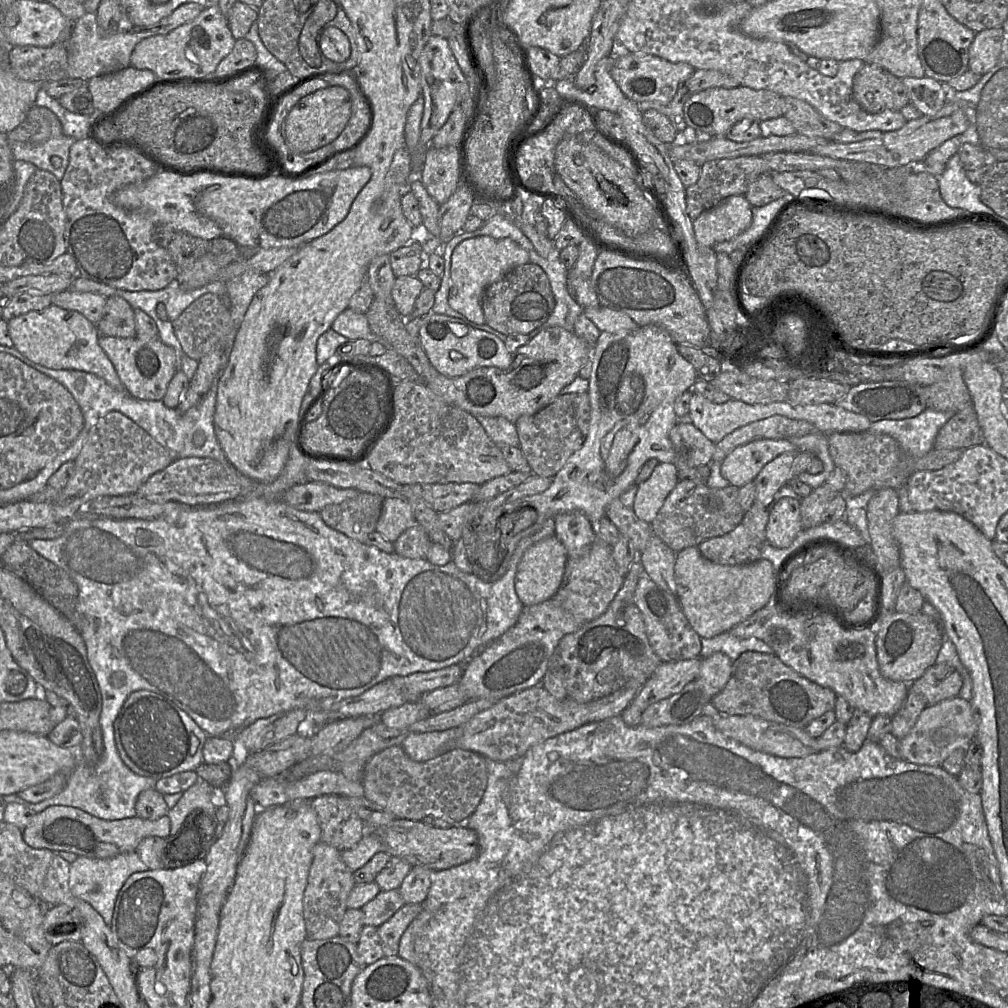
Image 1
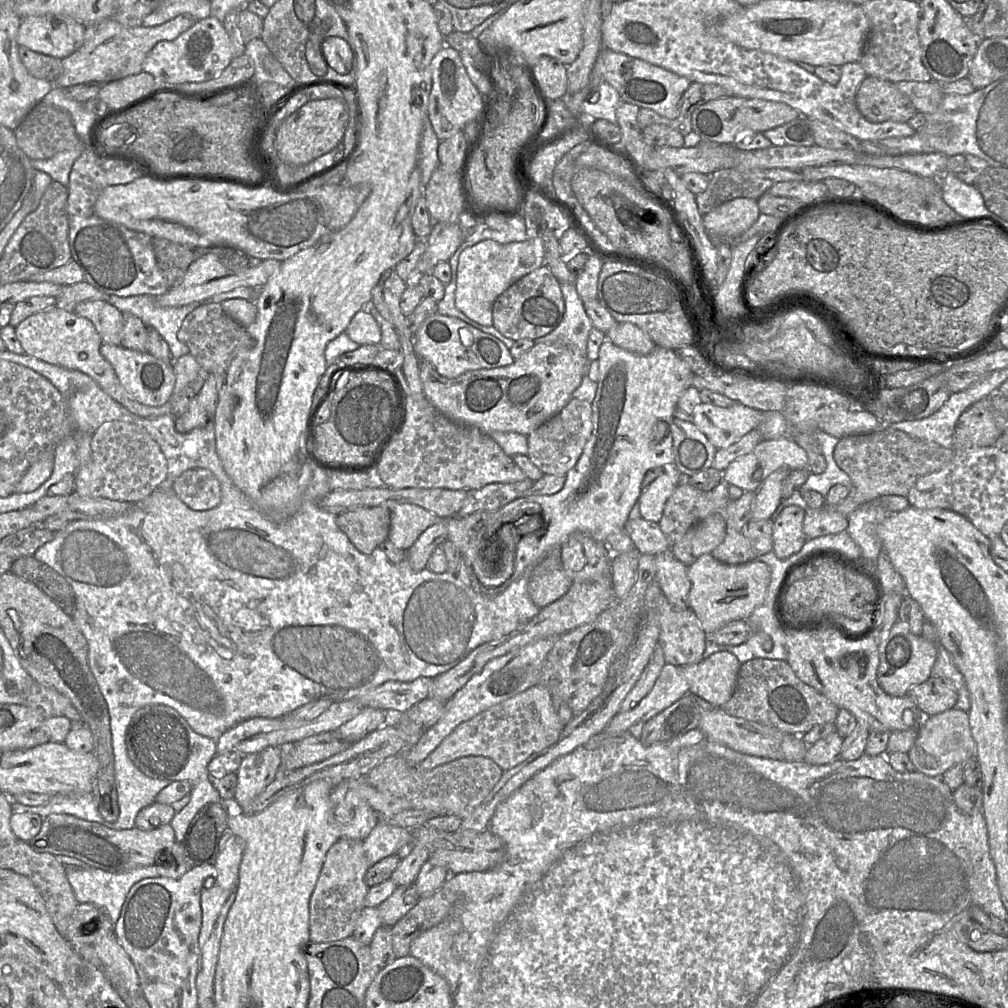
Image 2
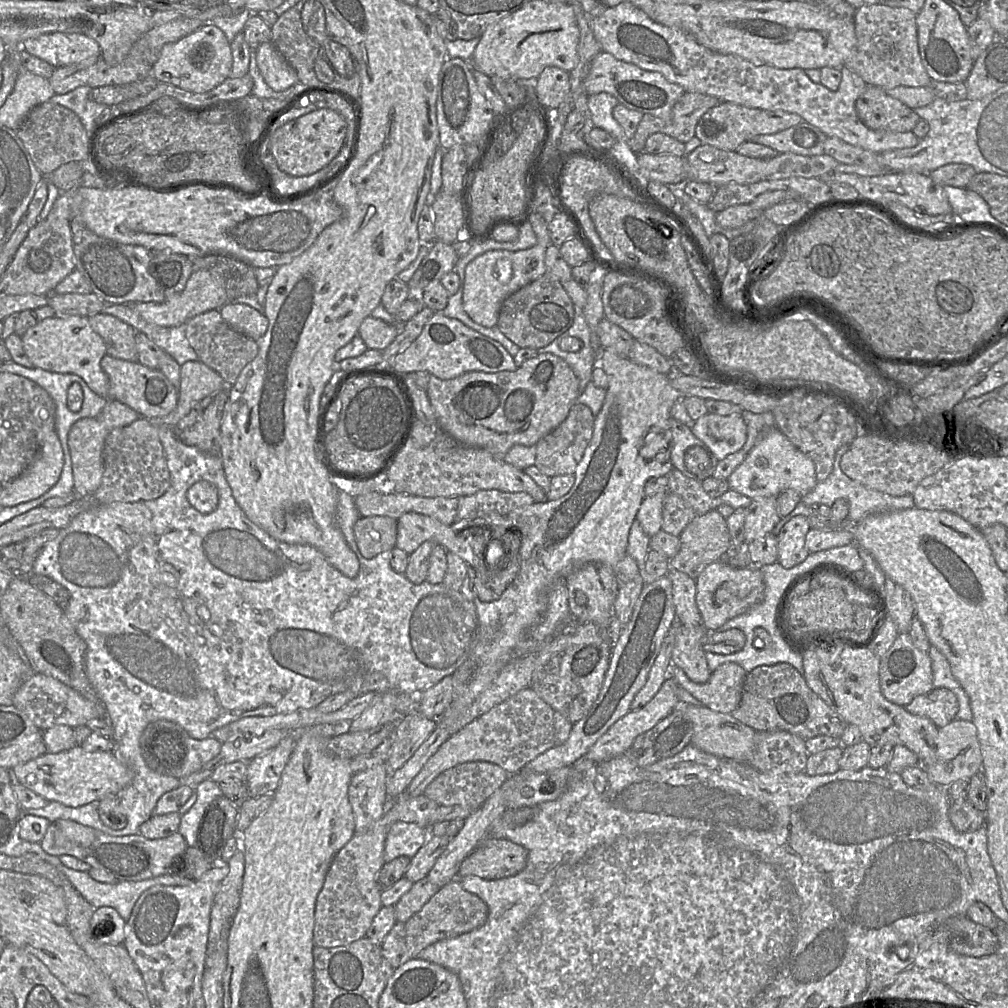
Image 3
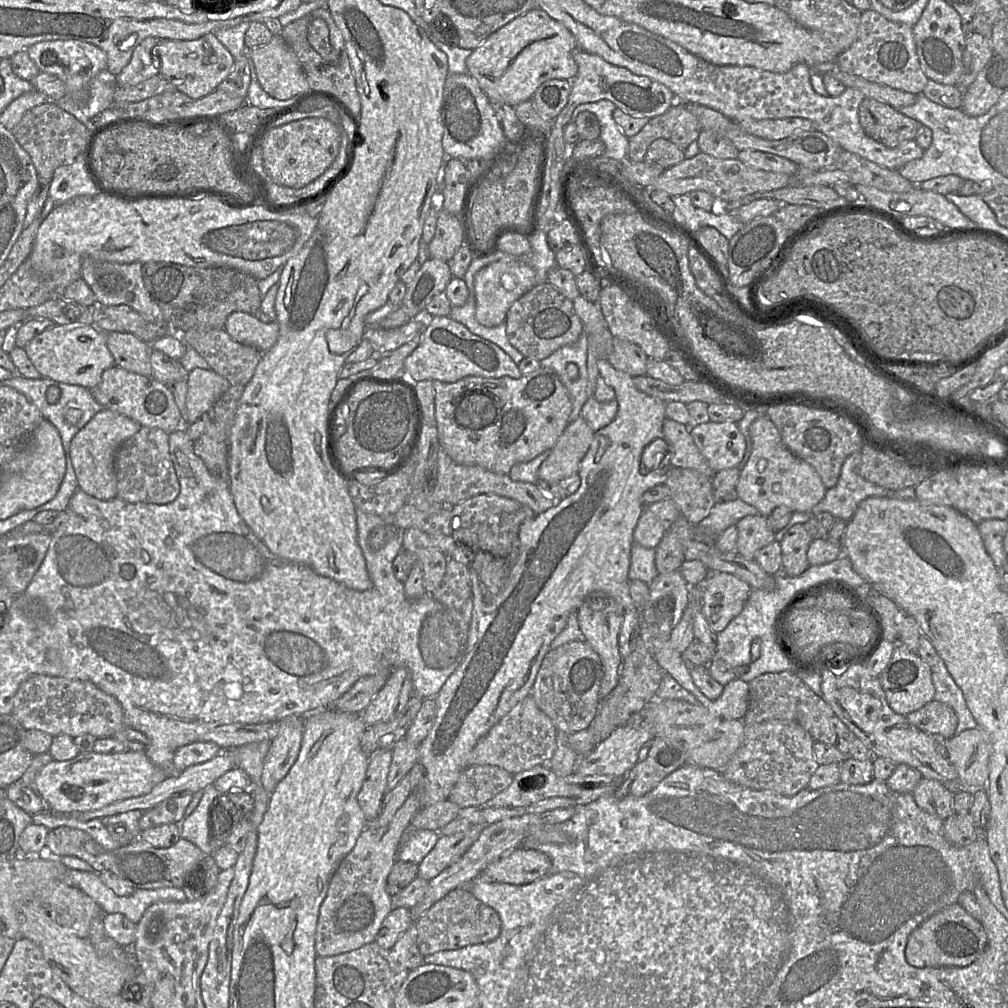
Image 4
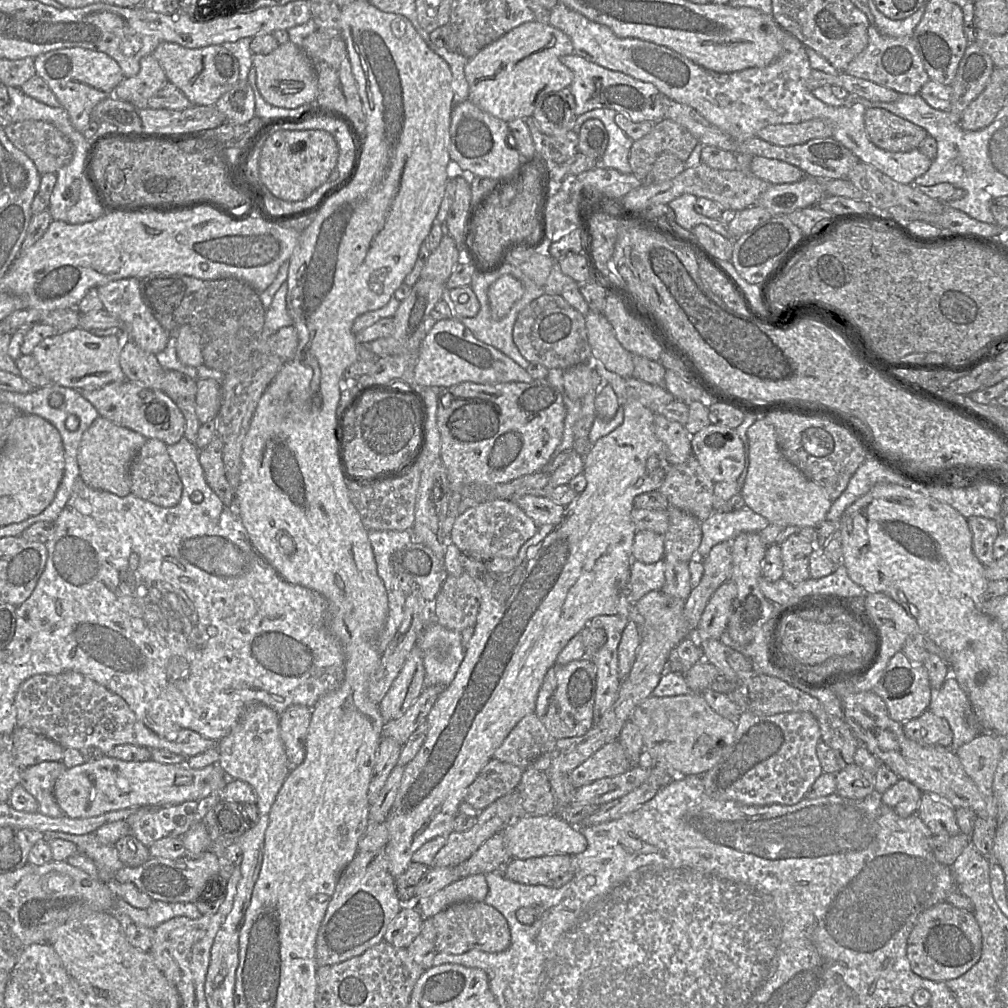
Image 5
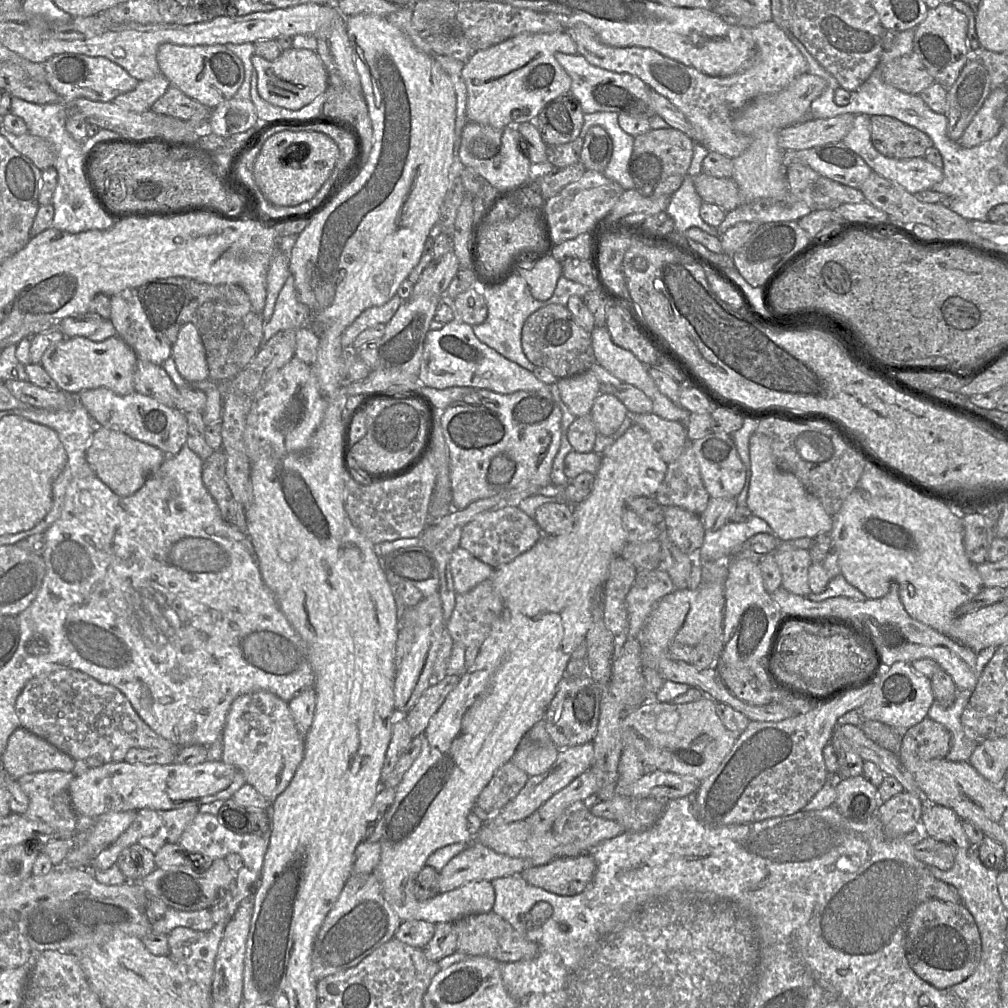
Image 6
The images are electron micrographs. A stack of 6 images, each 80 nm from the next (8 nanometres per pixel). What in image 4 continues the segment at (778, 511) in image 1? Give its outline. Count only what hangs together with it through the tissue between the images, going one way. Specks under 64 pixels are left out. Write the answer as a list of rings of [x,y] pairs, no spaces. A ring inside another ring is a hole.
[[[803,523],[791,526],[783,535],[780,546],[782,551],[782,572],[787,576],[800,576],[810,566],[807,552],[812,541]]]

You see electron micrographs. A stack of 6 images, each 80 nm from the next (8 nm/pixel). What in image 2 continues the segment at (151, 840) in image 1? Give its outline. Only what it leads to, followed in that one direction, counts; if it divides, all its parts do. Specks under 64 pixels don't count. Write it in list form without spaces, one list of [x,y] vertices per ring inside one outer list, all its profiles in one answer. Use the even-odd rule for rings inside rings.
[[[221,797],[218,802],[208,803],[203,808],[203,810],[194,817],[186,834],[180,840],[175,839],[175,842],[169,848],[162,852],[160,856],[161,862],[157,862],[154,865],[159,866],[160,863],[168,863],[168,866],[177,867],[177,870],[184,870],[188,872],[192,868],[199,865],[214,864],[217,855],[221,850],[221,838],[225,833],[228,833],[227,821],[229,810],[225,805],[227,805],[227,802],[225,800],[222,800]]]

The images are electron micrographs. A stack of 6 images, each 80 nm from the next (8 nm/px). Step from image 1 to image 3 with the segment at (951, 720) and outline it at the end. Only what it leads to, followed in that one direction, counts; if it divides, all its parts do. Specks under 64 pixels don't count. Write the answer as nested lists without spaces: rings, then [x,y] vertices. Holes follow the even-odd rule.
[[[955,718],[948,725],[938,729],[935,742],[936,760],[931,764],[919,765],[929,777],[942,787],[948,787],[957,780],[968,780],[982,771],[982,754],[977,736],[977,729],[972,721]]]

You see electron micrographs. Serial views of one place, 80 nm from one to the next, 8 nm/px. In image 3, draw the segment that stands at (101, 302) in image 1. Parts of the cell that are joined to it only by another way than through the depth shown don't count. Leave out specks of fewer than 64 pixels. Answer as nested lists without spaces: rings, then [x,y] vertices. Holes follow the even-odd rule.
[[[102,312],[87,317],[87,320],[103,339],[109,355],[122,360],[138,361],[135,347],[136,330],[132,326],[113,315]]]

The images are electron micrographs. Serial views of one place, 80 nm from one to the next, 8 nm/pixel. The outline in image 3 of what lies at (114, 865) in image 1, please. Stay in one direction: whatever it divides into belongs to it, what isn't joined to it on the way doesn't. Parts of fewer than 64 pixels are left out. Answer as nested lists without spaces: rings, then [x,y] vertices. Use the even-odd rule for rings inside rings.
[[[45,852],[45,857],[43,860],[50,863],[54,867],[56,867],[59,871],[61,871],[70,880],[75,889],[82,895],[82,897],[88,903],[92,904],[95,908],[99,907],[114,908],[122,917],[122,919],[126,921],[130,917],[135,903],[144,893],[144,891],[146,891],[148,888],[153,887],[155,885],[176,886],[176,885],[187,885],[191,883],[191,880],[185,878],[184,875],[180,873],[180,871],[183,870],[176,870],[175,872],[143,881],[119,880],[113,884],[102,883],[93,879],[88,872],[74,870],[63,865],[58,856],[53,856]]]

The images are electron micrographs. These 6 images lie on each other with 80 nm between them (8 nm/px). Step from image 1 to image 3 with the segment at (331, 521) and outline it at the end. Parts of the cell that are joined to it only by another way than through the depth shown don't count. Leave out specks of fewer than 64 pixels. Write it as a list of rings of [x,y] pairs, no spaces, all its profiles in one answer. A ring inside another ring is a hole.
[[[388,516],[361,517],[354,525],[360,553],[367,559],[392,550],[397,541],[397,521]]]

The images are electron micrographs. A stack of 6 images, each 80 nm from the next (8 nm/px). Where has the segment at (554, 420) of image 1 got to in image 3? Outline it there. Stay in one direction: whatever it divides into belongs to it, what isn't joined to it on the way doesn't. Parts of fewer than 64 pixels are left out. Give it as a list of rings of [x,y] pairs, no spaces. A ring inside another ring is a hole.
[[[576,402],[567,418],[552,432],[541,438],[535,445],[535,466],[549,478],[562,475],[574,475],[577,465],[592,438],[594,416],[590,408]]]

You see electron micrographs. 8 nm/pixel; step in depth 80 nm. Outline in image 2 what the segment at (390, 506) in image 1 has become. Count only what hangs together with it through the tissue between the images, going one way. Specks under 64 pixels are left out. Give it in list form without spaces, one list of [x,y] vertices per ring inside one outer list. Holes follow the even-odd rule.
[[[400,504],[390,510],[388,541],[407,552],[430,526],[442,521],[437,515],[415,504]]]

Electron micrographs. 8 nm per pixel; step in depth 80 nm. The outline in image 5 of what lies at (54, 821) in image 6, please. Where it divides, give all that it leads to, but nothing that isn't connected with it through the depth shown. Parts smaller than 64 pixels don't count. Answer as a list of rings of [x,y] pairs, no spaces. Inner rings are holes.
[[[44,761],[21,772],[20,785],[38,802],[38,812],[53,818],[65,816],[54,796],[54,784],[67,768],[62,762]]]

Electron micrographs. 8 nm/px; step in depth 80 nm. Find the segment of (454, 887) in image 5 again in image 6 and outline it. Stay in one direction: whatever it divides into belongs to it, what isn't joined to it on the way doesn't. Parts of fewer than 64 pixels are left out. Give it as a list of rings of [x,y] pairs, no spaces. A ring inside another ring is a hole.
[[[486,880],[472,881],[434,898],[420,901],[413,911],[415,920],[434,924],[454,923],[469,915],[493,911],[495,890]]]

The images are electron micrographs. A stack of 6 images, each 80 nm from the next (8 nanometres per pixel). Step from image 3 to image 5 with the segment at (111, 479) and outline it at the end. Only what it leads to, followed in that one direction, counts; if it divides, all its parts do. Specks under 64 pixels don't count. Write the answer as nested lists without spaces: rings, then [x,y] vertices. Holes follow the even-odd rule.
[[[149,438],[133,458],[130,465],[131,494],[161,507],[176,505],[182,494],[182,483],[171,460],[167,445],[159,439]]]

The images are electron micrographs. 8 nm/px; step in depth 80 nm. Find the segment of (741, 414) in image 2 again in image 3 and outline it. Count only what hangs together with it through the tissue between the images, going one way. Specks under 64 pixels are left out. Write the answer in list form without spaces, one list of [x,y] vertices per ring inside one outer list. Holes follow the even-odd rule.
[[[708,412],[695,421],[692,432],[718,461],[742,449],[747,437],[746,424],[738,413],[722,416]]]

